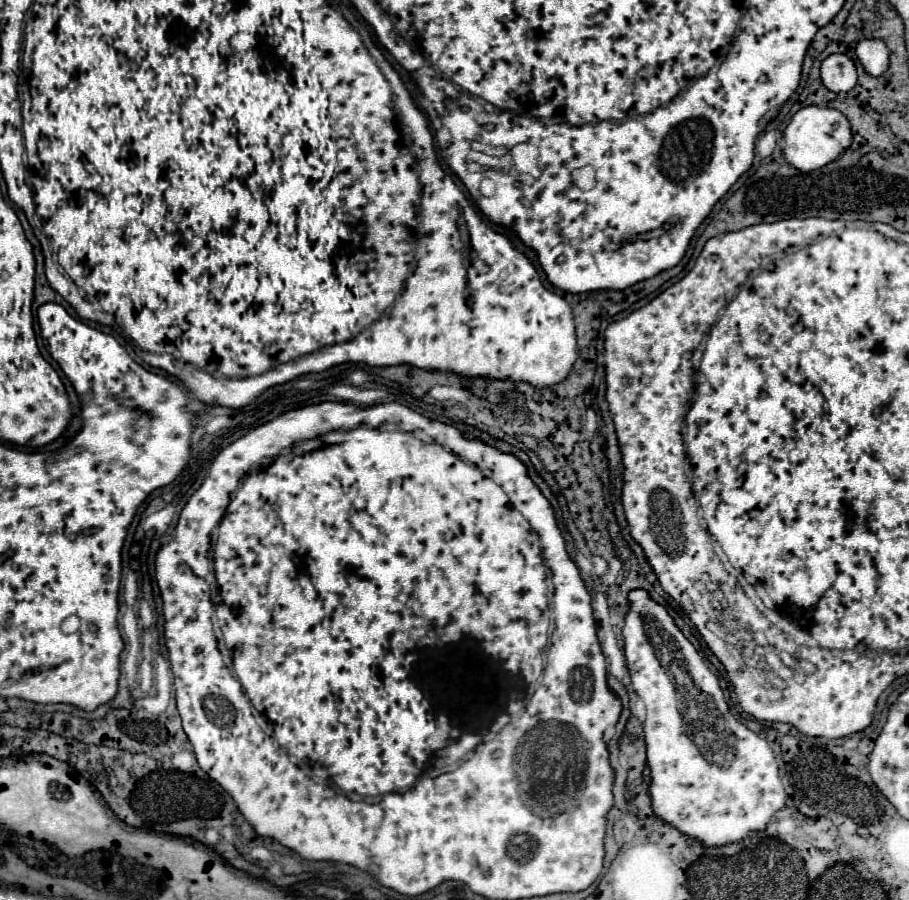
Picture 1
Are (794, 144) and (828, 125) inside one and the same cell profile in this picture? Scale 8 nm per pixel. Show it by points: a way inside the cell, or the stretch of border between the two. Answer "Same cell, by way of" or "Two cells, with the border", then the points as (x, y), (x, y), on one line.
Same cell, by way of (811, 133)

